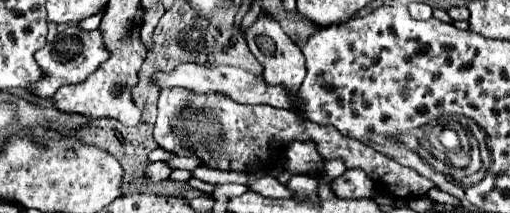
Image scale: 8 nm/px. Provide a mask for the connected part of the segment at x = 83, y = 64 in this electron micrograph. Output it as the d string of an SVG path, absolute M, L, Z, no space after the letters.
M67 25L57 33L53 43L47 43L43 49L35 53L35 61L43 77L41 81L29 87L29 93L41 99L49 99L59 87L85 81L105 59L107 59L107 51L103 49L103 37L99 37L99 31L83 31L77 25L75 27Z

